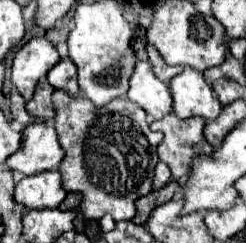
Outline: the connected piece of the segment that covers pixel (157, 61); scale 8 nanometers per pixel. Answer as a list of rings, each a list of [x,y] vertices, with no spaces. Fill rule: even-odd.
[[[148,45],[146,49],[148,49],[148,55],[150,55],[150,63],[154,65],[156,77],[160,77],[164,83],[168,83],[174,75],[178,75],[178,73],[184,71],[184,67],[170,67],[170,65],[160,57],[160,53],[156,53],[156,47]]]

